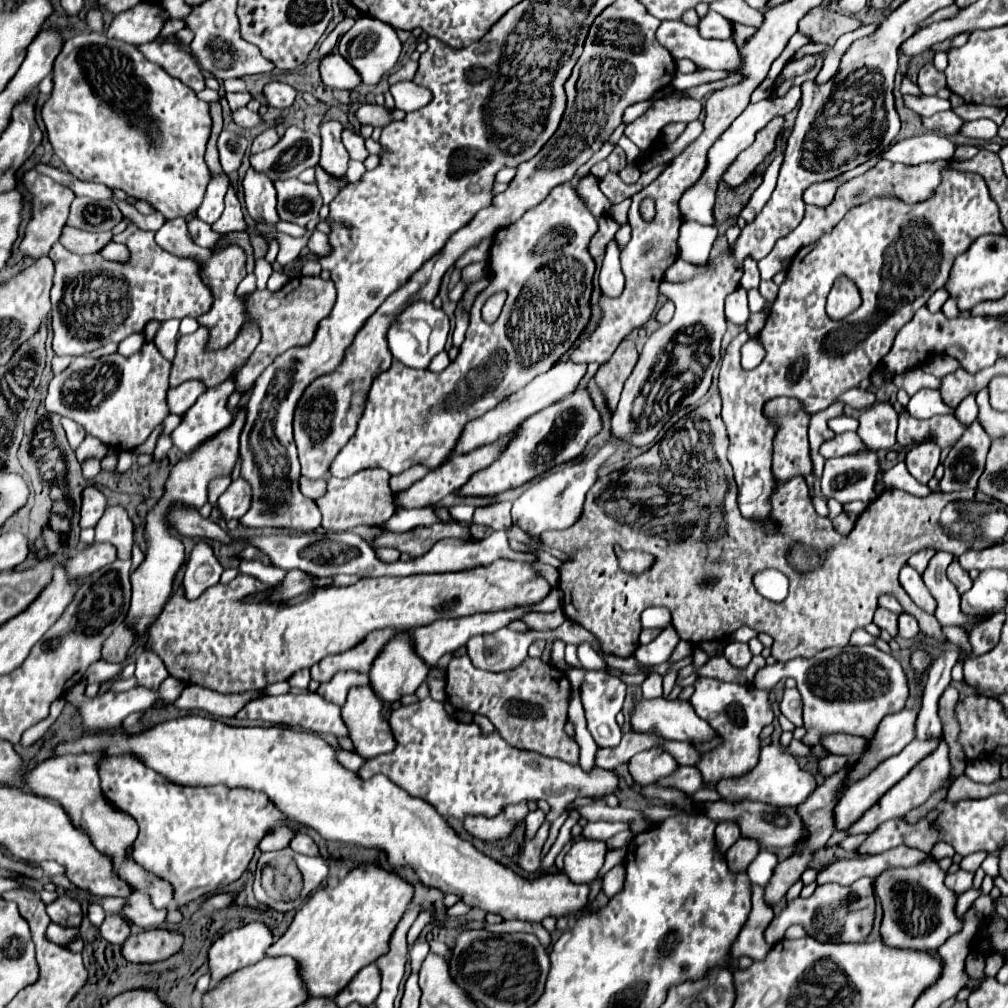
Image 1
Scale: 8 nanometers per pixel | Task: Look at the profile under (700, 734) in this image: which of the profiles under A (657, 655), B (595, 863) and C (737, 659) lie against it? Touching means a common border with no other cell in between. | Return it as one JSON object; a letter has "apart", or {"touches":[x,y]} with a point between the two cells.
{"A":"apart","B":"apart","C":"apart"}

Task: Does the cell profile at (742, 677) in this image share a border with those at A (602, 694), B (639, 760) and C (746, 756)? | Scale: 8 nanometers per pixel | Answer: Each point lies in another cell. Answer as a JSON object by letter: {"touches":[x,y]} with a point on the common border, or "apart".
{"A":"apart","B":"apart","C":{"touches":[726,681]}}

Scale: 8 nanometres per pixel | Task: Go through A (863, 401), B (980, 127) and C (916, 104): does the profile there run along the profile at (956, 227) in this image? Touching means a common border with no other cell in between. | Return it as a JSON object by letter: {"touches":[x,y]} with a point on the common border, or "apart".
{"A":{"touches":[845,392]},"B":"apart","C":"apart"}

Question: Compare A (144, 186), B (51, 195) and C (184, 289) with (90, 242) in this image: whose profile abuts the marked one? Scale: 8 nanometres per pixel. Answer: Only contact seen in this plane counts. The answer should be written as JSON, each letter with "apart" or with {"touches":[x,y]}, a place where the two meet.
{"A":"apart","B":{"touches":[60,233]},"C":{"touches":[75,252]}}

